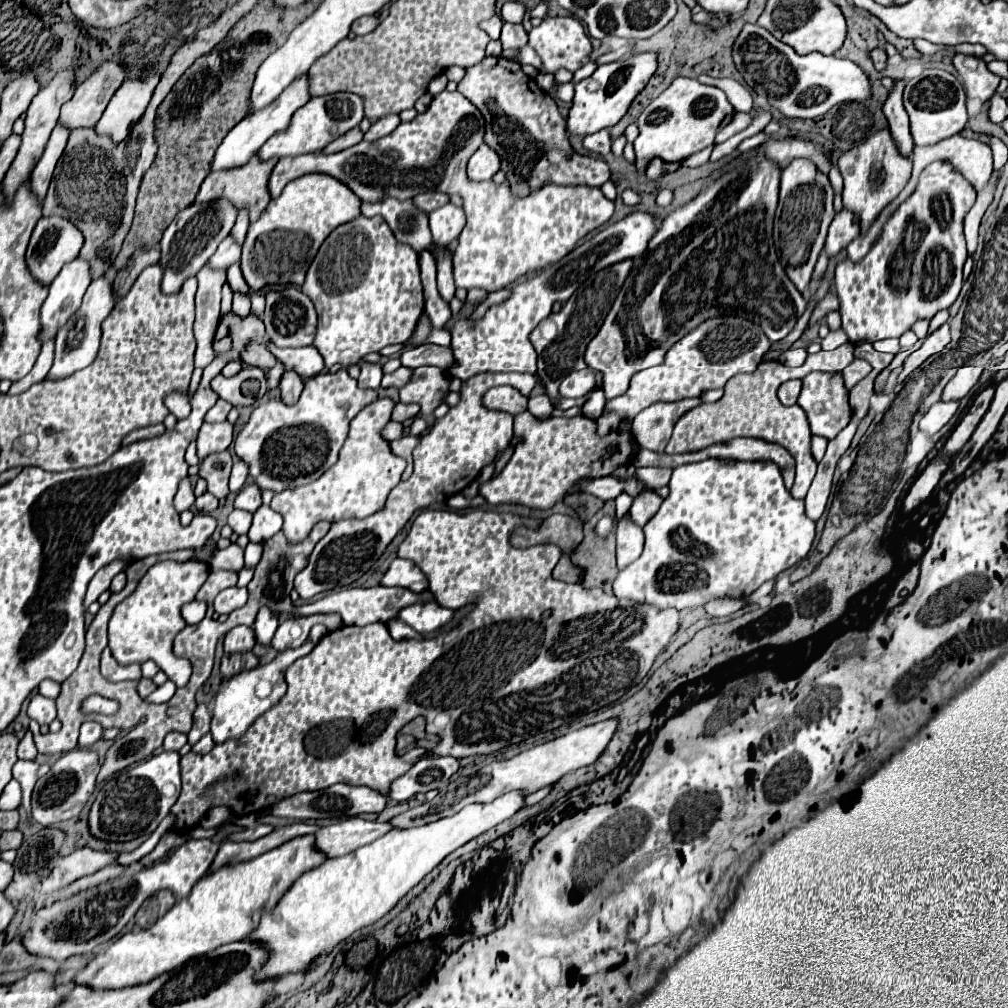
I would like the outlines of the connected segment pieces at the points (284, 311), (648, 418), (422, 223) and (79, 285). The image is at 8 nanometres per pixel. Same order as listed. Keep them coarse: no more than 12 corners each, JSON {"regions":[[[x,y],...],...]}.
{"regions":[[[295,286],[267,290],[275,346],[313,344],[317,312]],[[699,398],[655,402],[633,418],[633,438],[663,453]],[[411,200],[363,202],[363,216],[381,214],[399,242],[433,250],[427,214]],[[75,258],[51,282],[41,306],[39,340],[47,342],[79,310],[91,282]]]}

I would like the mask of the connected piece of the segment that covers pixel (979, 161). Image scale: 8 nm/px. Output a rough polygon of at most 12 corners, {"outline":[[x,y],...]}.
{"outline":[[959,134],[915,148],[913,172],[943,160],[975,190],[993,172],[989,144]]}

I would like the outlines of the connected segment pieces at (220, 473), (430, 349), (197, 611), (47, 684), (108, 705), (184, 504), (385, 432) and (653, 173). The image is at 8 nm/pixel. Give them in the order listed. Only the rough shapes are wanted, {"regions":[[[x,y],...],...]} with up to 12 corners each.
{"regions":[[[211,454],[199,468],[207,492],[229,494],[231,454]],[[419,344],[403,350],[403,366],[447,368],[453,364],[451,346]],[[193,600],[183,606],[187,624],[203,620],[207,604]],[[43,680],[39,692],[57,698],[61,684],[55,680]],[[99,694],[83,700],[83,714],[115,714],[119,702]],[[189,478],[179,484],[175,494],[175,510],[183,512],[195,502]],[[391,420],[382,430],[383,438],[391,442],[403,436],[404,426]],[[654,158],[646,169],[651,179],[663,176],[664,161]]]}

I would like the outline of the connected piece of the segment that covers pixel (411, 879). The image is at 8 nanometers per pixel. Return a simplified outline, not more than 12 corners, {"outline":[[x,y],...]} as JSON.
{"outline":[[523,790],[305,872],[249,936],[257,980],[305,974],[381,920]]}

